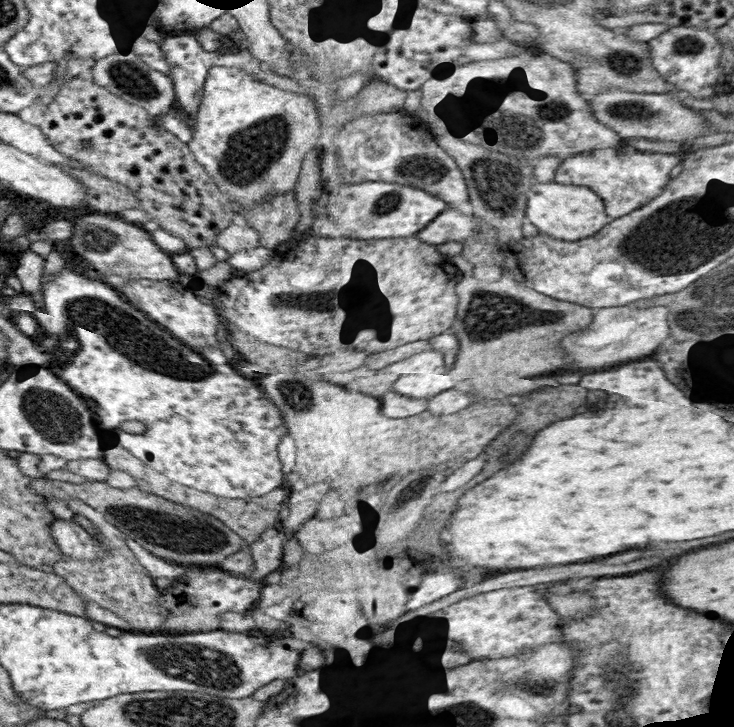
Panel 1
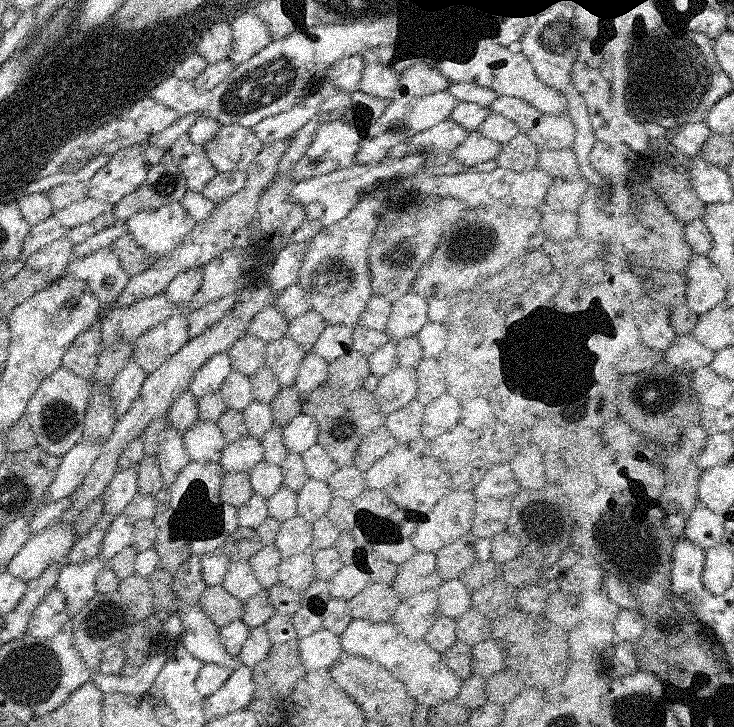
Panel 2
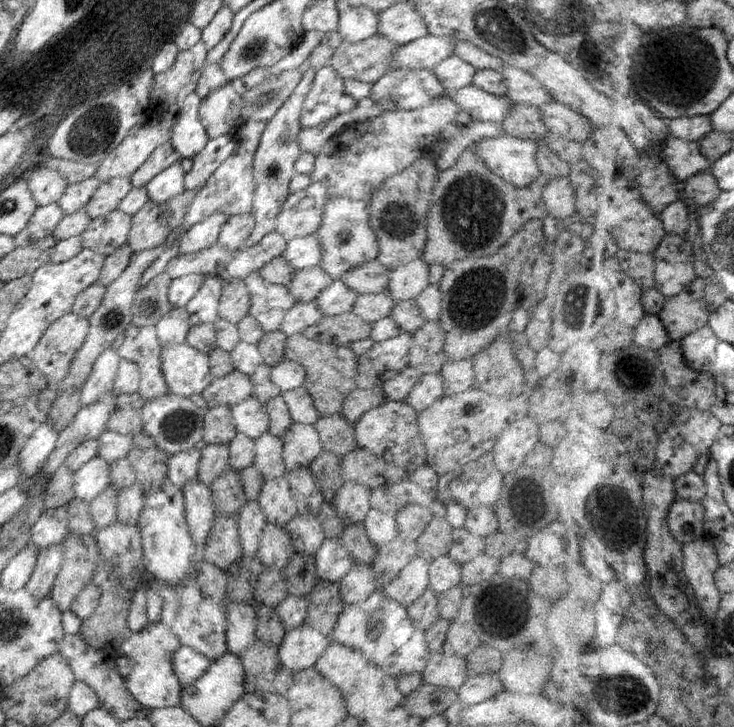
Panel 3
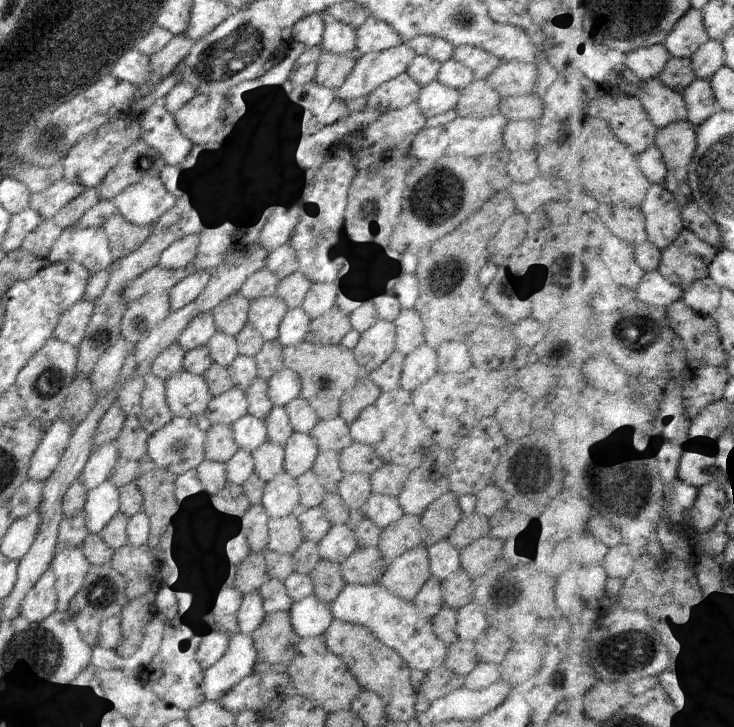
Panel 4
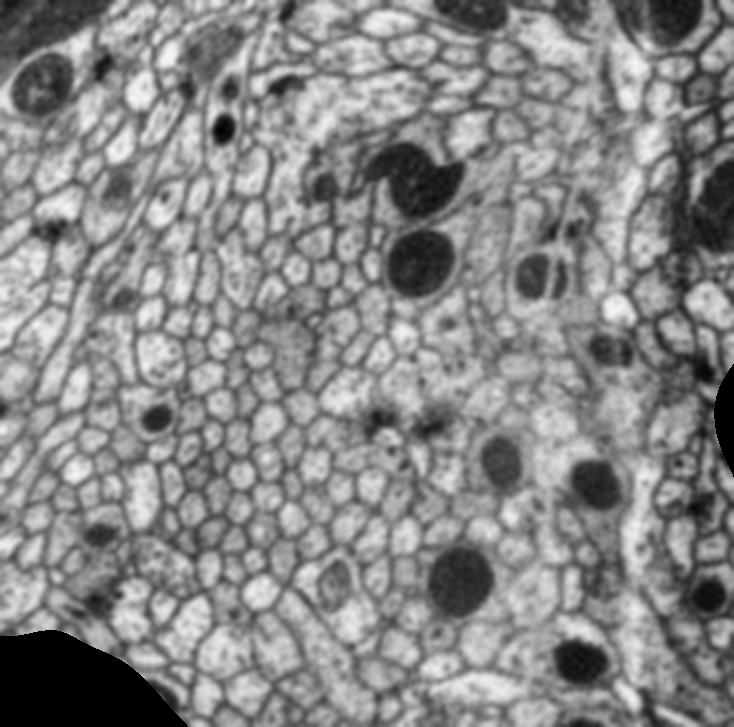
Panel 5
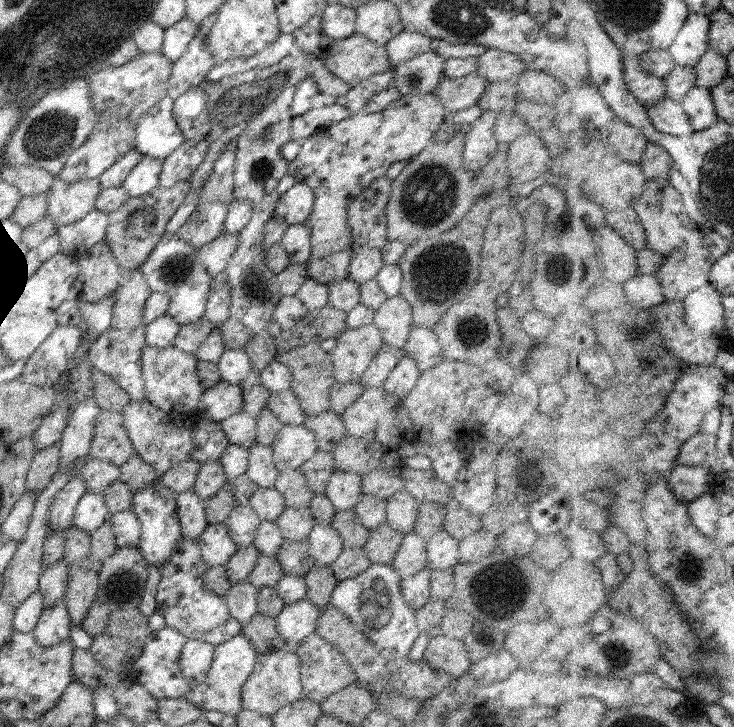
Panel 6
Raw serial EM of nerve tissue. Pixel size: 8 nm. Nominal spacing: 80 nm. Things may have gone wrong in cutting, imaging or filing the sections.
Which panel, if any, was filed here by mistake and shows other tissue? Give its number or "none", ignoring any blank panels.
1

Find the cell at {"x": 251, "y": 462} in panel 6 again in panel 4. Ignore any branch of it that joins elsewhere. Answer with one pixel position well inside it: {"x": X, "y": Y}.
{"x": 269, "y": 463}

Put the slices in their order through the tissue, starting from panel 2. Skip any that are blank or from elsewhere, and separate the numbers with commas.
2, 4, 3, 5, 6

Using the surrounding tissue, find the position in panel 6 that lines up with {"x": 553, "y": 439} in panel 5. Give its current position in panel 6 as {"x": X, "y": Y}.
{"x": 577, "y": 438}

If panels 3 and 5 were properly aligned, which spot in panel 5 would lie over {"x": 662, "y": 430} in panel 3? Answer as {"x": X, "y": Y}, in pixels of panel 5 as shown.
{"x": 652, "y": 409}

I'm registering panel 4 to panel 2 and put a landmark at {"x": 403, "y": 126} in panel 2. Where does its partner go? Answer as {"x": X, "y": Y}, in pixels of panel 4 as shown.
{"x": 364, "y": 86}

